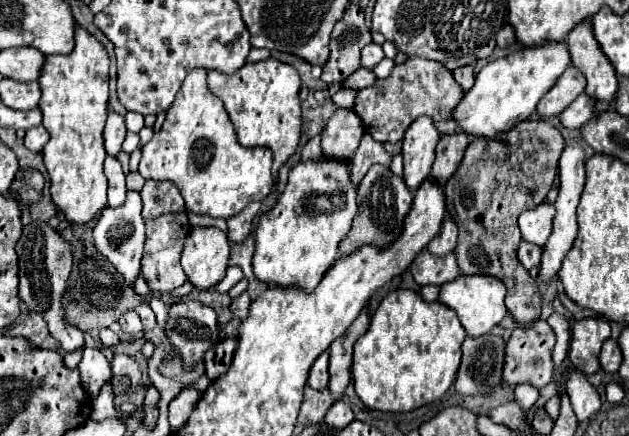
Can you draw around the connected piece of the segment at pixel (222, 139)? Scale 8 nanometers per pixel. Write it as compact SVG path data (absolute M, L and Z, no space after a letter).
M195 68L187 74L181 90L177 92L171 108L167 110L167 118L161 130L151 138L149 144L143 146L139 174L145 180L171 180L179 188L189 212L209 214L213 218L231 218L237 212L241 212L249 202L263 202L269 196L269 192L273 190L271 166L273 154L269 148L243 148L239 144L235 126L227 116L223 102L217 96L213 96L213 92L207 86L205 68Z

